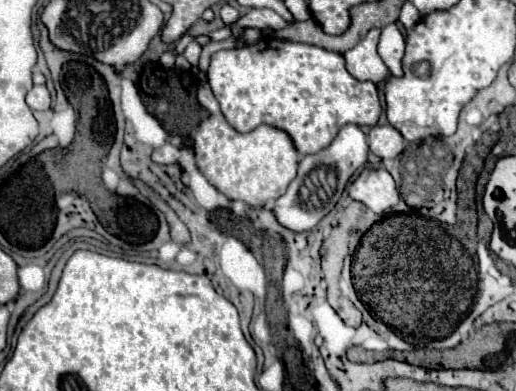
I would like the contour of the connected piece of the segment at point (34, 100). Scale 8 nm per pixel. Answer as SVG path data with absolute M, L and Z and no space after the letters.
M35 85L35 87L27 93L25 101L27 101L27 105L29 105L31 109L35 109L35 111L45 111L45 109L51 107L51 97L49 97L49 91L47 91L45 85Z

